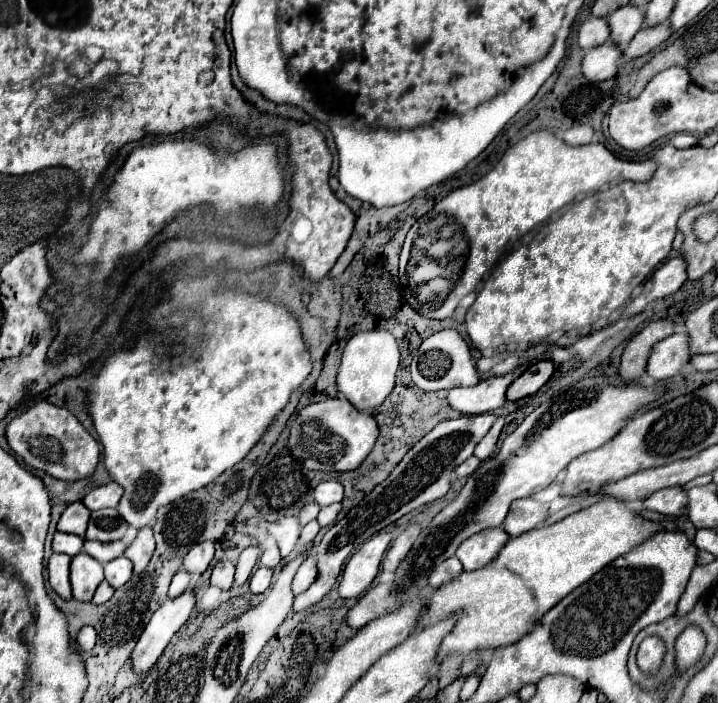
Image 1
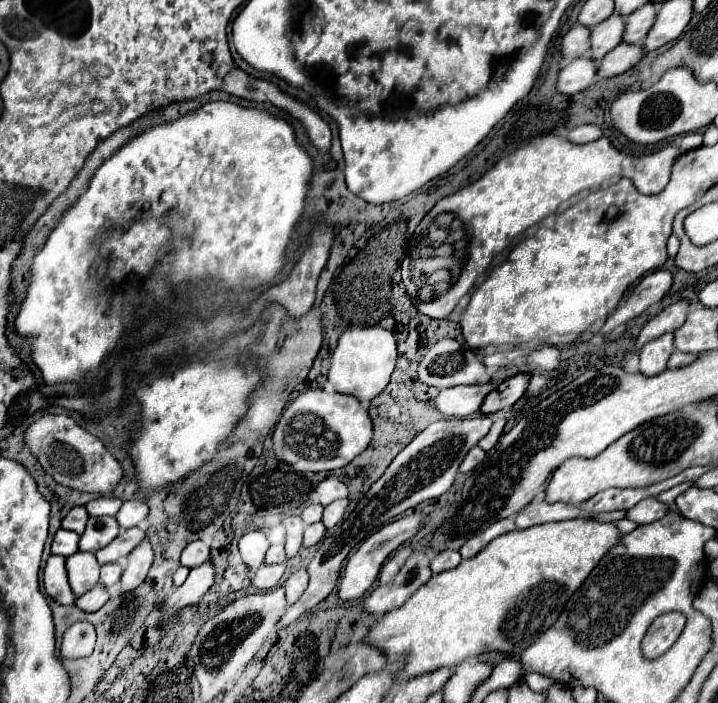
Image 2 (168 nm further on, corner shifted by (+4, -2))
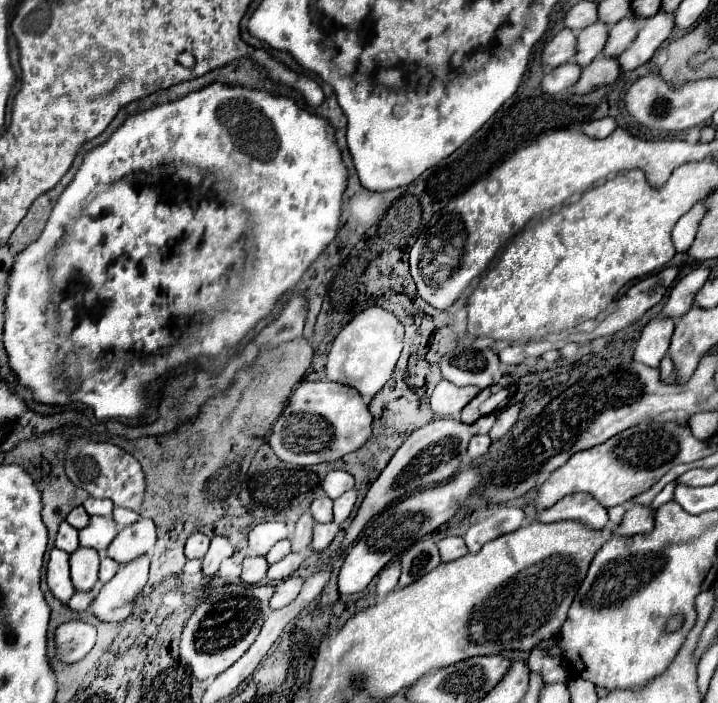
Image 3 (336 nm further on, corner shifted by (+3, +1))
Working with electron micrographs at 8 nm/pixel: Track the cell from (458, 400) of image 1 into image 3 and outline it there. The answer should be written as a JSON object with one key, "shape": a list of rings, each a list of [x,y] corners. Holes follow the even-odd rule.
{"shape":[[[441,380],[431,394],[431,410],[439,416],[459,418],[459,412],[477,396],[479,388],[465,386],[459,388],[449,380]]]}

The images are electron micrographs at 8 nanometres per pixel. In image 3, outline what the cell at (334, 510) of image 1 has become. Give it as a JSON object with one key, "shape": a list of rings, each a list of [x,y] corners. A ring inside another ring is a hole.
{"shape":[[[349,490],[349,492],[341,494],[341,496],[335,500],[333,512],[335,512],[335,522],[337,522],[337,524],[341,524],[343,520],[349,518],[349,514],[351,514],[353,508],[355,508],[355,500],[357,500],[357,492],[355,492],[355,490]]]}

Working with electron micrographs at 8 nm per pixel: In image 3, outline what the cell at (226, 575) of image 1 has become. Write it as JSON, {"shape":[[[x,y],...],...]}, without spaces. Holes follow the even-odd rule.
{"shape":[[[251,556],[251,558],[245,558],[243,562],[243,574],[241,574],[241,580],[243,582],[249,582],[249,584],[255,584],[255,582],[261,582],[265,580],[265,574],[267,574],[267,560],[261,556]]]}

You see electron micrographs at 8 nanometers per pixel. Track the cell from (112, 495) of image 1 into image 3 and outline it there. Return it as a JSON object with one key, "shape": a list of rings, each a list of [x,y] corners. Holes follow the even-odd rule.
{"shape":[[[87,498],[87,500],[83,502],[83,508],[85,508],[87,514],[91,514],[91,516],[111,516],[111,512],[113,512],[113,502],[109,502],[107,498],[105,498],[105,500]]]}

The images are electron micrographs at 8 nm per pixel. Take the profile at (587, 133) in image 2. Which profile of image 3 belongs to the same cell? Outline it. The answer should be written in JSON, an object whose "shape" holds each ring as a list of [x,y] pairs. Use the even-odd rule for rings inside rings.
{"shape":[[[601,118],[593,120],[585,126],[585,134],[591,138],[607,138],[617,128],[617,122],[613,118]]]}

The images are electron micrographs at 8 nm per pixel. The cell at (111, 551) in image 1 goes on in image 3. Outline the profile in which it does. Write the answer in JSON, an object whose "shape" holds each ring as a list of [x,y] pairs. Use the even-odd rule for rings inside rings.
{"shape":[[[141,518],[139,522],[123,528],[115,540],[107,548],[107,556],[117,560],[119,564],[127,564],[143,554],[149,554],[157,542],[155,524],[149,518]]]}

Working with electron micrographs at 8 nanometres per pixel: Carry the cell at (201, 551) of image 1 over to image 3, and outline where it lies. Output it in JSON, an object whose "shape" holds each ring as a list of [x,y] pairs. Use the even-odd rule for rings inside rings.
{"shape":[[[195,532],[187,538],[187,544],[185,544],[185,556],[187,558],[203,558],[205,552],[209,548],[209,538],[201,532]]]}

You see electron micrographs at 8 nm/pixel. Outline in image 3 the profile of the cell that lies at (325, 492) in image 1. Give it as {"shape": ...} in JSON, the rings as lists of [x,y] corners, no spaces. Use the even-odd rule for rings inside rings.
{"shape":[[[333,470],[333,472],[329,472],[327,476],[325,476],[325,480],[323,480],[323,490],[325,490],[325,494],[329,496],[329,498],[339,498],[343,492],[347,492],[347,490],[351,490],[355,486],[355,480],[353,480],[353,476],[349,474],[349,472],[345,472],[345,470]]]}

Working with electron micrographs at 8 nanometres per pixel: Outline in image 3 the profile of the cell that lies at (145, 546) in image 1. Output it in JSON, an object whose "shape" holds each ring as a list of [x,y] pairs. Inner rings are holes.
{"shape":[[[139,556],[123,564],[119,572],[101,586],[97,598],[91,602],[89,612],[101,622],[123,622],[133,612],[135,598],[143,592],[149,572],[149,556]]]}

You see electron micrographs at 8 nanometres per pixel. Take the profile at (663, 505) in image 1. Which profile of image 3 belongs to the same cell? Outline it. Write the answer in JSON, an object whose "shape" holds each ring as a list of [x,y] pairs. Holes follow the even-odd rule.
{"shape":[[[631,506],[621,524],[617,526],[615,534],[619,536],[635,536],[635,534],[645,534],[645,532],[651,532],[653,530],[653,522],[655,522],[655,512],[647,506]]]}

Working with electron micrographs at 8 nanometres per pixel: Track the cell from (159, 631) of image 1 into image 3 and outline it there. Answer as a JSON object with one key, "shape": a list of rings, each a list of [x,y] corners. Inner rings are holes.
{"shape":[[[215,536],[215,538],[211,540],[211,546],[209,546],[205,558],[203,558],[203,574],[205,574],[205,576],[213,576],[213,574],[219,570],[221,562],[223,562],[225,558],[229,558],[231,554],[233,554],[231,542],[229,542],[225,536]]]}

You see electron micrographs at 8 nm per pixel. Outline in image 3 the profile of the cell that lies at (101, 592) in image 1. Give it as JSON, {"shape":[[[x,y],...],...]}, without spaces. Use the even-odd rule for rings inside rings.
{"shape":[[[91,590],[91,592],[75,592],[73,598],[67,602],[67,606],[69,606],[71,610],[83,612],[83,610],[87,610],[87,606],[91,604],[93,598],[95,598],[95,592],[93,592],[93,590]]]}

